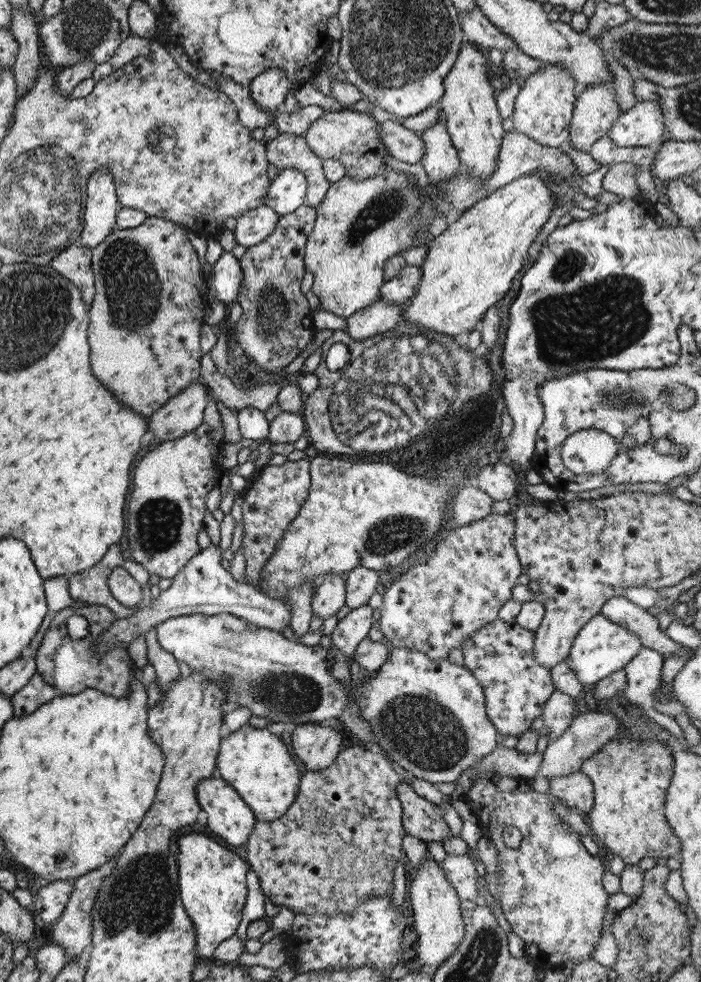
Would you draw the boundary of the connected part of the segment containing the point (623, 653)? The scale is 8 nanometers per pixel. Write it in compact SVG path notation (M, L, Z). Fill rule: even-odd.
M600 612L592 616L572 640L565 660L572 674L586 688L624 666L643 648L642 640L625 627L607 620Z

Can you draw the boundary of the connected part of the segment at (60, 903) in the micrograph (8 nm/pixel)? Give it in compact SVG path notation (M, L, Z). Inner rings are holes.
M55 880L39 888L32 898L31 912L37 914L45 924L53 924L69 901L72 888L71 880Z

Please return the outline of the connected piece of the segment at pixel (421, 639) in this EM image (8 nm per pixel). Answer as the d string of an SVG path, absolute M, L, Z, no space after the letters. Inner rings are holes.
M489 513L487 516L484 516L475 522L456 529L447 528L445 530L444 538L437 542L435 551L433 551L433 555L431 555L429 559L424 558L424 560L417 565L411 565L407 571L388 584L388 588L380 587L379 592L382 595L382 605L379 609L379 628L382 632L382 636L387 638L387 642L391 642L391 646L397 648L408 648L412 651L422 652L432 661L437 659L447 659L447 652L449 652L450 648L460 648L463 640L469 638L471 634L475 634L475 632L479 631L479 628L482 628L485 624L497 619L499 607L511 598L512 588L518 584L517 578L522 574L520 571L520 562L518 561L514 547L514 530L515 523L513 516L495 513Z

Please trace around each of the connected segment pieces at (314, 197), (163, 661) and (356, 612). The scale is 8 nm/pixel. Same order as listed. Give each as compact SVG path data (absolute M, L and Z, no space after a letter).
M287 132L277 133L277 136L266 146L266 159L267 162L273 164L276 169L294 168L305 175L307 190L304 204L316 210L316 206L321 202L330 184L323 174L322 160L306 146L304 138Z
M155 625L144 634L146 659L148 664L153 667L156 684L164 687L180 677L179 666L177 666L175 657L170 652L163 650L156 641L156 630L154 628Z
M369 605L353 607L344 618L338 620L330 633L331 645L342 652L348 664L355 647L367 637L373 619L373 609Z

